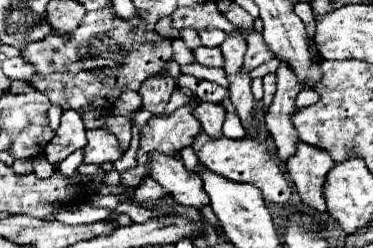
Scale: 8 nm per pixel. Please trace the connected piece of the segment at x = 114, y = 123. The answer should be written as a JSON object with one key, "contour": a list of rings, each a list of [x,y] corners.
{"contour":[[[117,115],[117,117],[111,117],[111,119],[105,123],[105,127],[111,129],[111,133],[117,135],[119,145],[121,145],[121,149],[125,151],[125,149],[129,147],[129,141],[131,141],[131,127],[133,127],[133,125],[131,125],[131,119]]]}

